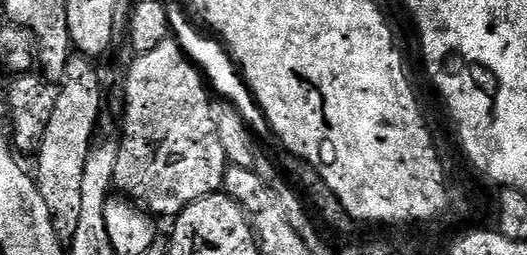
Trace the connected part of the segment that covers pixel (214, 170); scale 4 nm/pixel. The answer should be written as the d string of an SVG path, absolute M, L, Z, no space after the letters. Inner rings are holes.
M174 37L166 38L157 48L153 48L153 52L136 54L130 60L132 61L131 67L127 70L127 103L123 106L123 139L119 138L117 142L118 152L114 189L120 195L130 199L132 203L146 208L152 215L171 214L170 216L177 216L189 204L193 204L210 194L218 194L224 189L223 178L227 175L229 163L225 156L225 148L221 148L221 140L217 136L217 124L213 124L212 99L210 97L207 98L208 87L205 85L204 75L199 67L187 57L187 53L175 41Z

